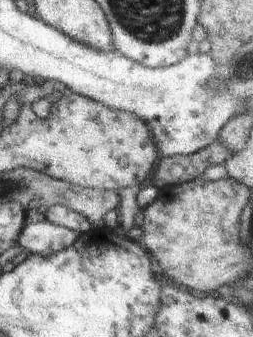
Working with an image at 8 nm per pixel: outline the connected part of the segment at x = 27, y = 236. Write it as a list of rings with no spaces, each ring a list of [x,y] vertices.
[[[48,221],[25,225],[21,231],[20,244],[32,254],[51,254],[73,244],[80,233]]]

